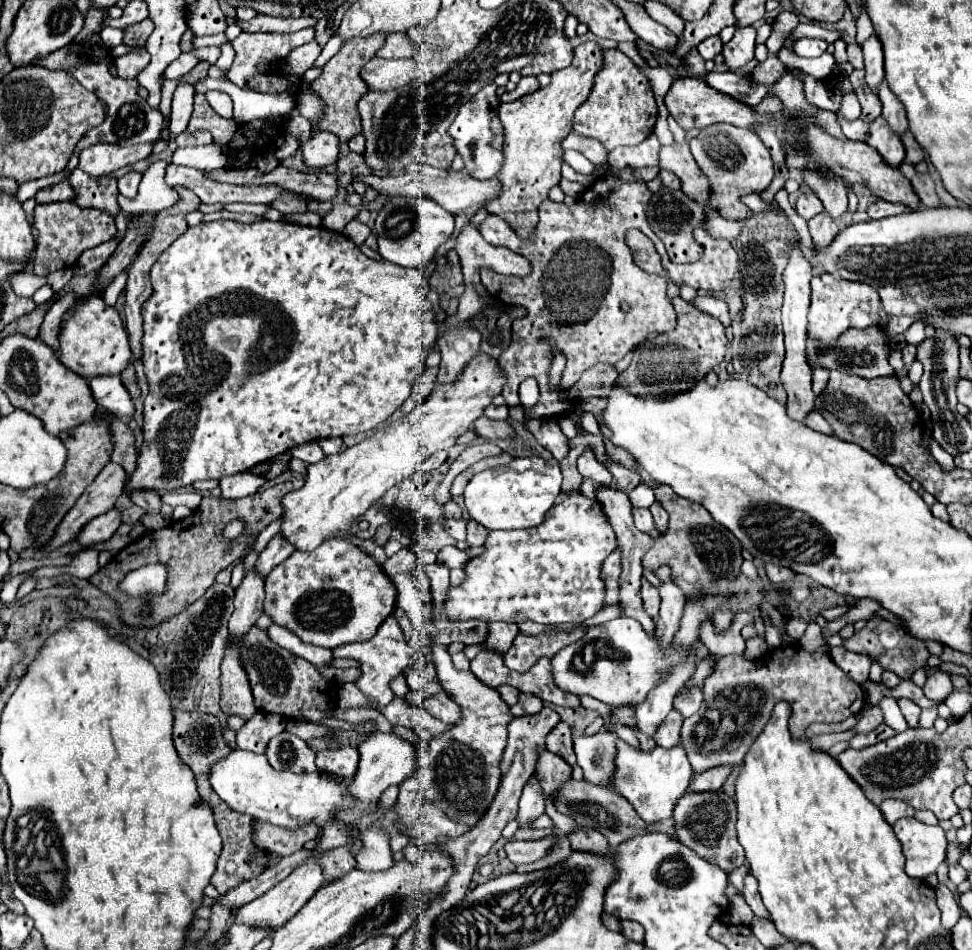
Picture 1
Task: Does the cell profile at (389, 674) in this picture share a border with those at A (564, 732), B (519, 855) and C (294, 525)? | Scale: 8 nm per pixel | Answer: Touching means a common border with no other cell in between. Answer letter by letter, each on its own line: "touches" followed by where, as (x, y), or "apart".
A: apart
B: apart
C: apart

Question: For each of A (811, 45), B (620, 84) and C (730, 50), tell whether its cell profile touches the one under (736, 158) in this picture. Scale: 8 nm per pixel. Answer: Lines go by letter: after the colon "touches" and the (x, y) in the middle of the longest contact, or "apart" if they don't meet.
A: apart
B: apart
C: apart

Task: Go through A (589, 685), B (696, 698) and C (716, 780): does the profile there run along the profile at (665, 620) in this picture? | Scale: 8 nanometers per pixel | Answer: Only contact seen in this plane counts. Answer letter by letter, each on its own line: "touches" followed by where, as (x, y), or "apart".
A: touches (657, 636)
B: apart
C: apart

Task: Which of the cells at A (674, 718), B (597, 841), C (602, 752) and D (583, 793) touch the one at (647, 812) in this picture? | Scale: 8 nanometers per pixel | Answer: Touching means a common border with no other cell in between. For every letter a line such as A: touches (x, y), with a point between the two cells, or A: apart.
A: touches (668, 748)
B: apart
C: touches (616, 762)
D: touches (634, 809)

